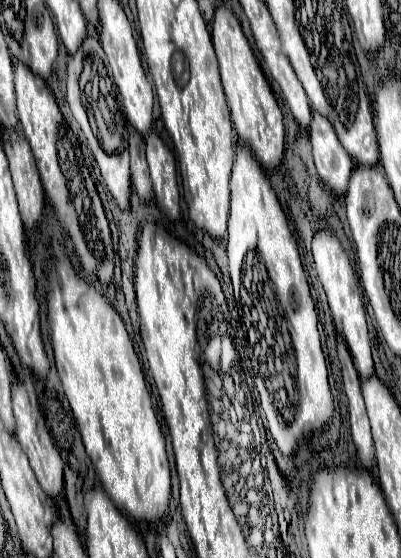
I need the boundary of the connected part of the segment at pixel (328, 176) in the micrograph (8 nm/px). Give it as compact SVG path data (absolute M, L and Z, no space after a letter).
M313 112L313 122L309 126L309 140L313 146L313 158L319 178L337 196L343 196L353 170L353 160L345 154L341 142L337 142L333 126L329 126L329 122L321 118L321 114L317 112Z

